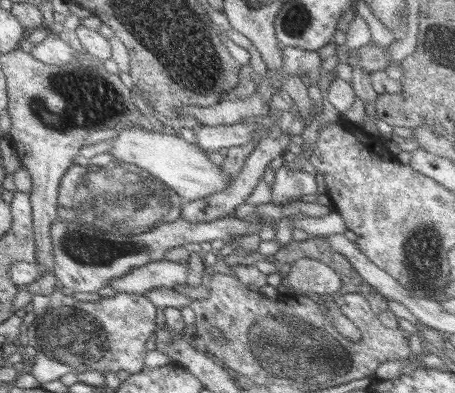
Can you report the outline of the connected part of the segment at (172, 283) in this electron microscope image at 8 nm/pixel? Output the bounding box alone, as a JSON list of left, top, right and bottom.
[109,258,188,295]

